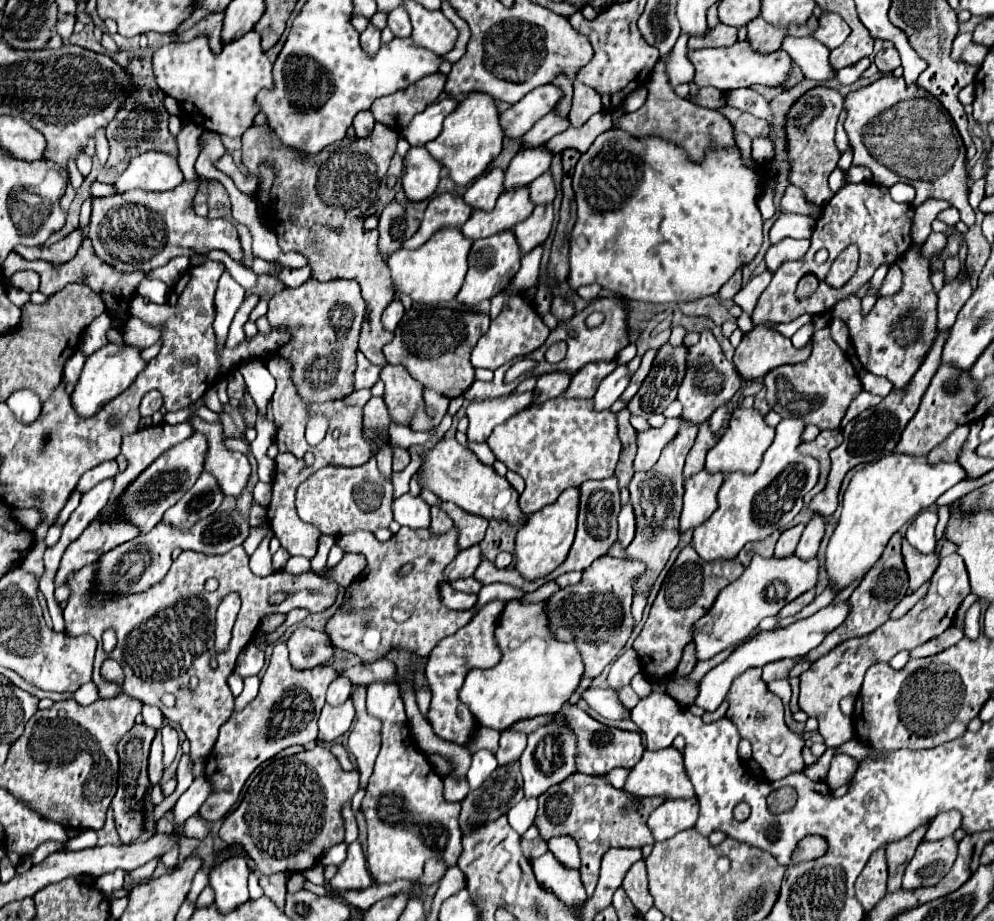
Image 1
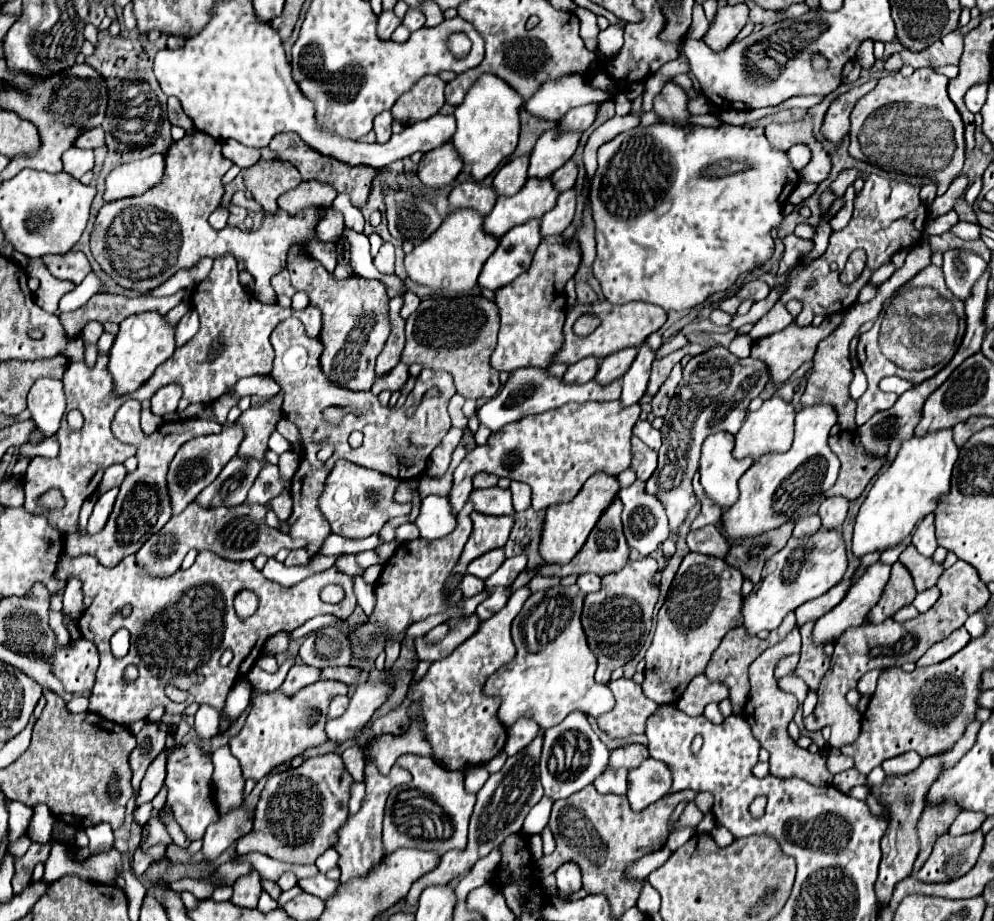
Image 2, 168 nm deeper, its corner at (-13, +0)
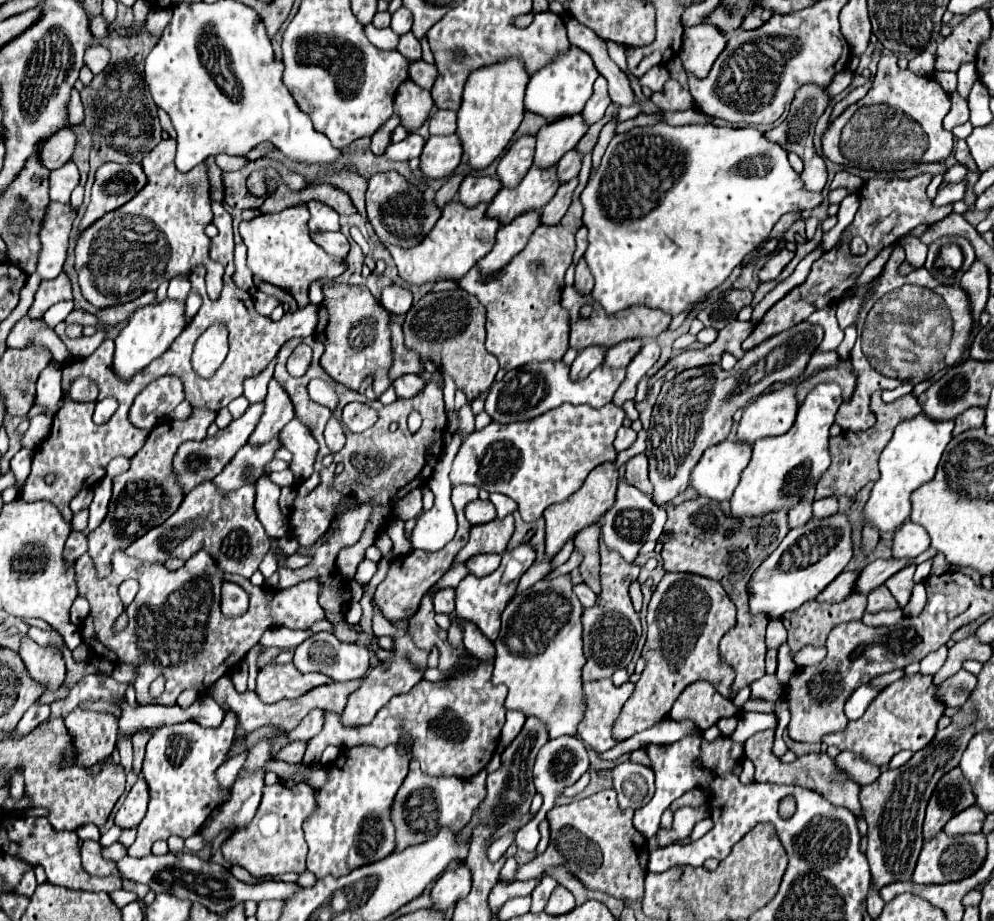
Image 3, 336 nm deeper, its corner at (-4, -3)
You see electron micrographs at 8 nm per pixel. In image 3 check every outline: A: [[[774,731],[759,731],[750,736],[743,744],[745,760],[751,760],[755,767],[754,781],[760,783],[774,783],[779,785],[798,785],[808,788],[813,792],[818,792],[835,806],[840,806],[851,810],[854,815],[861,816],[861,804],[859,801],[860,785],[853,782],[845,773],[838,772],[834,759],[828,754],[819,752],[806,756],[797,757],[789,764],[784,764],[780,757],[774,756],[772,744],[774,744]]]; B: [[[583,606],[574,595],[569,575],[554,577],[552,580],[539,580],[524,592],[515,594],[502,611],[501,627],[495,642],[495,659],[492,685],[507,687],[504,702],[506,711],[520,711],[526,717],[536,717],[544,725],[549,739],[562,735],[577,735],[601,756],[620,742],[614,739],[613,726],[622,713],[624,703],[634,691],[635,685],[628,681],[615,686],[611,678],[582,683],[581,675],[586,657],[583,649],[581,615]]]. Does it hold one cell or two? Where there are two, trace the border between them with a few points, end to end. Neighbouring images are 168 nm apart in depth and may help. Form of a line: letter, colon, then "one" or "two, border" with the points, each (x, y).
A: one
B: two, border (583, 683), (582, 690), (585, 694), (586, 710), (584, 717), (577, 726), (577, 734)

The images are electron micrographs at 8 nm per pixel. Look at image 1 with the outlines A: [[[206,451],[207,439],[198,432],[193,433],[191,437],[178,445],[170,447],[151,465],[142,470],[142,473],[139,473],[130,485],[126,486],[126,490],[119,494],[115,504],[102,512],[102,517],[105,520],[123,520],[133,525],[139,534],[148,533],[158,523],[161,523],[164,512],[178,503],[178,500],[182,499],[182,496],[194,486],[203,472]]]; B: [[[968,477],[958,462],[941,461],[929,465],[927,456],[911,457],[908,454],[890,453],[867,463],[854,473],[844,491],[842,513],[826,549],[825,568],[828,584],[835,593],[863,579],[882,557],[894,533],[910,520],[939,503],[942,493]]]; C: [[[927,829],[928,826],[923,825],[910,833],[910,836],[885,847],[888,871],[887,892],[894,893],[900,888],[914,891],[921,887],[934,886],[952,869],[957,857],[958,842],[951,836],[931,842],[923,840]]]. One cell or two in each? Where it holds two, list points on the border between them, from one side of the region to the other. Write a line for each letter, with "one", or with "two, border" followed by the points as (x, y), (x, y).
A: one
B: one
C: two, border (923, 840), (916, 847), (913, 856), (905, 866), (901, 888)

